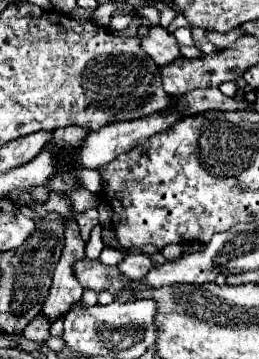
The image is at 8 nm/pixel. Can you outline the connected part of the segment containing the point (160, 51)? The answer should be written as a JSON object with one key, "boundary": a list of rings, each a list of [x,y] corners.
{"boundary":[[[150,27],[148,37],[142,41],[142,49],[156,61],[158,67],[170,65],[182,57],[176,37],[164,27]]]}

